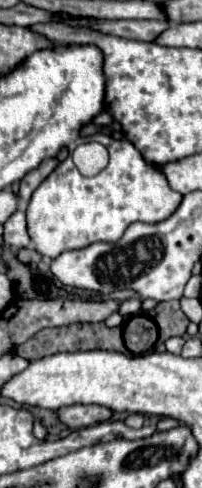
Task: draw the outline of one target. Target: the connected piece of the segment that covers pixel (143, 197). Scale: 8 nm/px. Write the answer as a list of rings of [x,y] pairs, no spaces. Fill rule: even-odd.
[[[93,134],[89,138],[77,138],[69,144],[69,152],[81,142],[97,140],[109,150],[109,164],[97,176],[81,176],[71,156],[63,160],[33,192],[27,206],[27,228],[33,246],[39,254],[55,258],[65,250],[85,248],[93,242],[117,242],[129,224],[133,222],[161,222],[169,218],[181,204],[181,194],[171,190],[167,178],[151,168],[141,152],[127,140],[115,140],[107,134]]]

